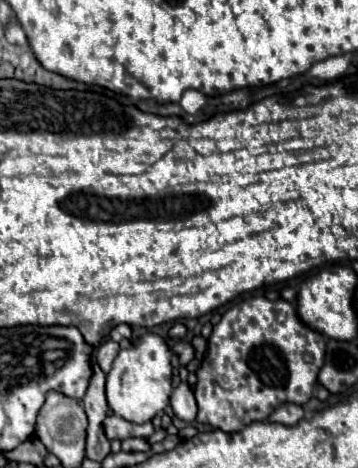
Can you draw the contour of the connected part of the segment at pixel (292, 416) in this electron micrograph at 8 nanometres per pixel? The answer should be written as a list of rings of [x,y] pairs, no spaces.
[[[285,403],[269,419],[275,423],[283,423],[283,425],[295,425],[295,423],[299,423],[299,419],[303,419],[303,409],[299,405]]]

